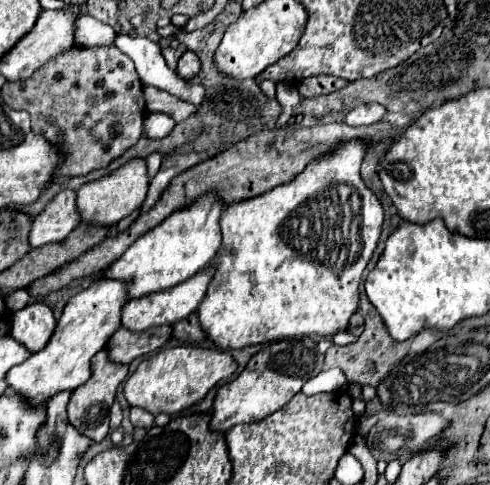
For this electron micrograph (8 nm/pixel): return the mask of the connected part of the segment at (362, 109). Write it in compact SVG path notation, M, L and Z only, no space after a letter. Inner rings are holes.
M370 102L370 104L364 104L364 106L358 106L358 108L350 110L348 116L346 116L346 124L366 126L366 124L374 124L374 122L384 120L386 114L388 114L386 106L382 106L378 102Z

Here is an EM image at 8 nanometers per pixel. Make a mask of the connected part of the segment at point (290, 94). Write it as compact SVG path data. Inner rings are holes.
M276 84L276 98L282 104L282 114L280 114L278 122L276 122L276 126L280 128L280 126L286 126L286 122L290 120L294 108L300 102L300 94L298 94L294 84Z

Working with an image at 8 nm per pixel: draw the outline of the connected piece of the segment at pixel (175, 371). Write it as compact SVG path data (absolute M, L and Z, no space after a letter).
M176 346L176 348L162 348L154 356L140 362L136 372L124 382L124 396L130 406L144 408L158 414L176 414L184 408L190 408L204 400L204 396L220 382L230 380L238 370L234 358L216 348L202 348L202 346Z

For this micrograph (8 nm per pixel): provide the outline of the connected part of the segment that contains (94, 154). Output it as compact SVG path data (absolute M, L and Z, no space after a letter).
M74 46L62 52L62 56L56 56L54 60L46 62L28 80L6 82L2 86L2 98L10 108L26 110L32 118L34 132L42 132L42 136L58 148L60 164L54 170L56 178L58 176L84 176L92 170L108 168L112 160L122 156L142 136L142 122L146 114L142 82L134 68L134 62L118 48Z

